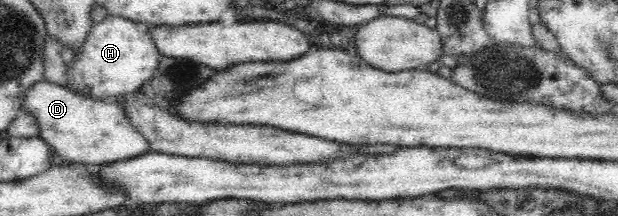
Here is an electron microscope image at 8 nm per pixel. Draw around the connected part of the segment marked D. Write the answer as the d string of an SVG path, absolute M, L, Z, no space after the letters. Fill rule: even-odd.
M45 78L27 87L20 113L31 114L39 129L38 137L46 141L53 153L73 163L101 167L101 163L124 161L150 152L143 135L131 126L122 103L82 96Z

